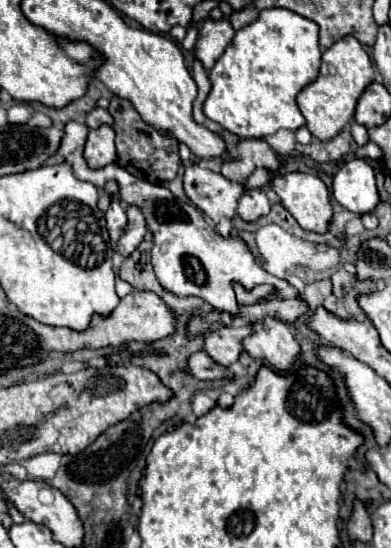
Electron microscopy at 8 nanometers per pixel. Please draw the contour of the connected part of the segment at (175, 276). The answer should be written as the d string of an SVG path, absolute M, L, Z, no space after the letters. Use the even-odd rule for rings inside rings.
M68 122L64 126L64 138L62 148L58 154L66 158L66 162L74 168L74 174L80 180L88 180L94 186L102 188L106 180L118 180L122 192L118 192L118 200L126 204L142 204L142 212L146 212L148 228L154 234L154 248L152 248L152 266L160 280L160 284L176 294L176 296L198 296L204 302L212 304L218 312L228 312L232 318L242 318L248 324L256 324L264 318L276 318L286 324L294 324L300 316L308 314L308 304L300 296L300 292L290 286L286 280L278 280L276 276L268 274L260 268L258 260L250 252L248 244L238 236L220 236L204 218L204 214L182 200L176 200L172 192L166 186L150 184L142 178L132 176L118 164L110 164L106 168L100 168L94 172L88 168L84 159L84 146L90 128L82 122ZM234 282L244 286L246 290L252 290L258 284L270 284L274 288L270 298L264 298L256 304L242 306L236 300L234 294Z

